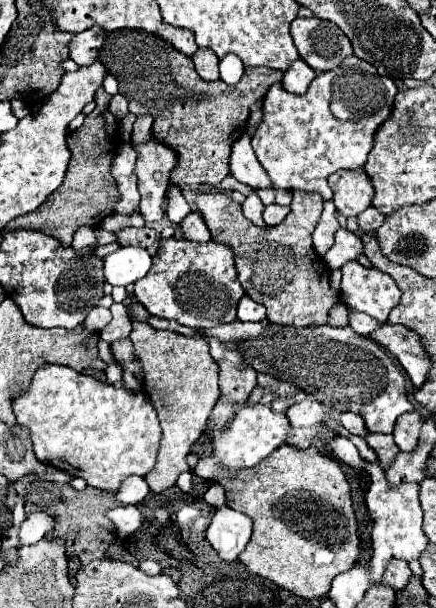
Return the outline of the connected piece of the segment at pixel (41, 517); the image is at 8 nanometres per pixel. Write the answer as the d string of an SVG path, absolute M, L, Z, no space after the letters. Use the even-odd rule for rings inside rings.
M44 511L30 513L20 527L20 545L34 545L56 527L56 517Z

